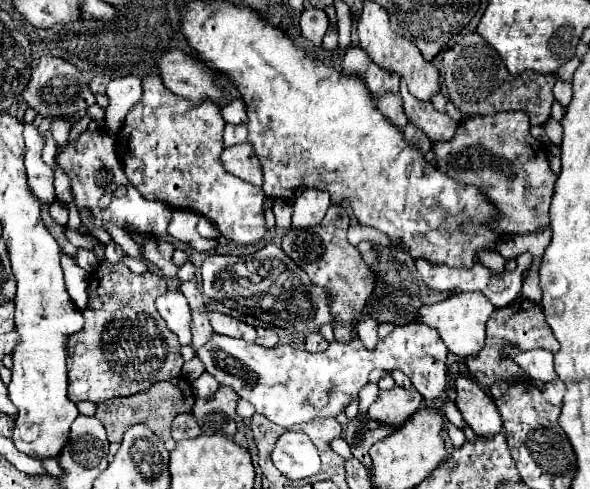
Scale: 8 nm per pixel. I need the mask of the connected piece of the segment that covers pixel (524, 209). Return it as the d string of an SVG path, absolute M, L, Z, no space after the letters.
M526 111L466 117L452 141L434 143L432 149L442 173L466 185L476 185L496 209L500 209L500 221L492 223L494 231L504 235L526 235L550 227L548 207L558 177L550 169L546 149L530 135Z

